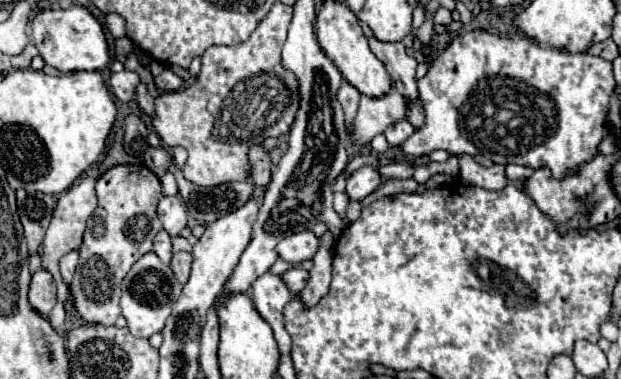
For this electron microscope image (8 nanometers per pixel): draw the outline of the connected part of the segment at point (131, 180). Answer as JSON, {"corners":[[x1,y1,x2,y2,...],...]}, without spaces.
{"corners":[[116,165,98,179,98,207,88,219,84,243,80,247,80,263,74,273,72,291,76,295,74,309,88,323,114,325,120,315,120,281,128,269,148,251,162,225,156,215,156,205,162,197,160,179,146,167]]}

